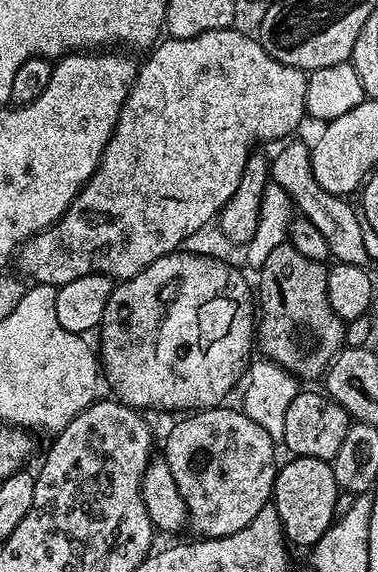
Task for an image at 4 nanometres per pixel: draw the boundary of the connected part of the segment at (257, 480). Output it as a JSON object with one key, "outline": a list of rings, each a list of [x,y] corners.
{"outline":[[[226,407],[203,408],[183,415],[181,418],[175,419],[178,421],[175,422],[174,429],[166,436],[166,456],[164,455],[164,463],[168,466],[168,470],[172,470],[172,478],[176,478],[176,486],[186,503],[189,527],[191,529],[194,527],[198,531],[195,533],[202,538],[227,536],[228,534],[236,534],[236,530],[244,530],[244,526],[248,526],[248,522],[252,522],[252,518],[256,518],[256,514],[260,514],[260,510],[264,510],[271,503],[274,495],[274,479],[280,467],[280,460],[274,457],[275,440],[257,422],[252,422],[252,418],[248,418],[245,412],[239,410],[237,407],[234,407],[235,409]]]}

